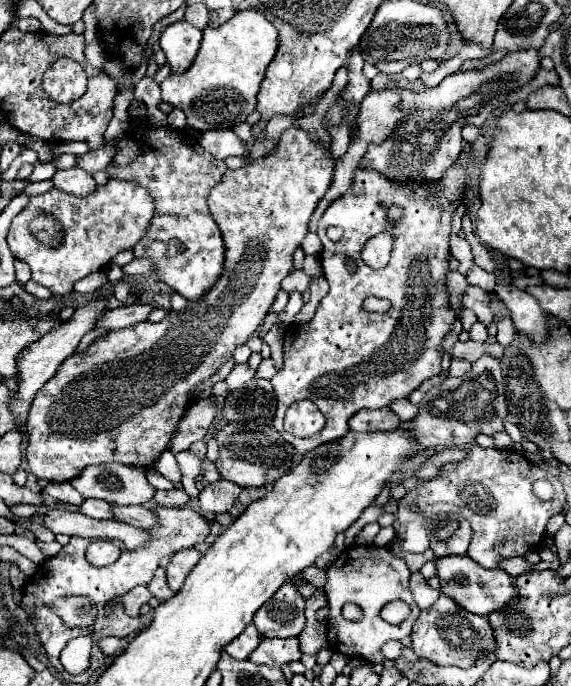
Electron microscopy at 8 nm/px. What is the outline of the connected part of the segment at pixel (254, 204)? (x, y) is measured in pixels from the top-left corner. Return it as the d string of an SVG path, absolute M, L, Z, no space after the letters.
M289 128L283 132L273 156L257 158L245 168L223 174L221 182L209 194L209 210L225 242L225 268L221 278L201 300L189 300L183 312L171 310L167 318L157 324L139 322L131 328L113 330L97 338L83 352L75 352L61 362L55 376L35 394L35 404L31 404L27 418L27 462L37 478L69 482L79 476L85 466L101 462L121 462L141 468L153 466L167 450L193 388L211 378L235 348L255 334L267 316L281 288L281 280L293 268L291 256L309 232L309 218L331 184L333 164L335 160L329 158L327 148L315 146L305 130Z

